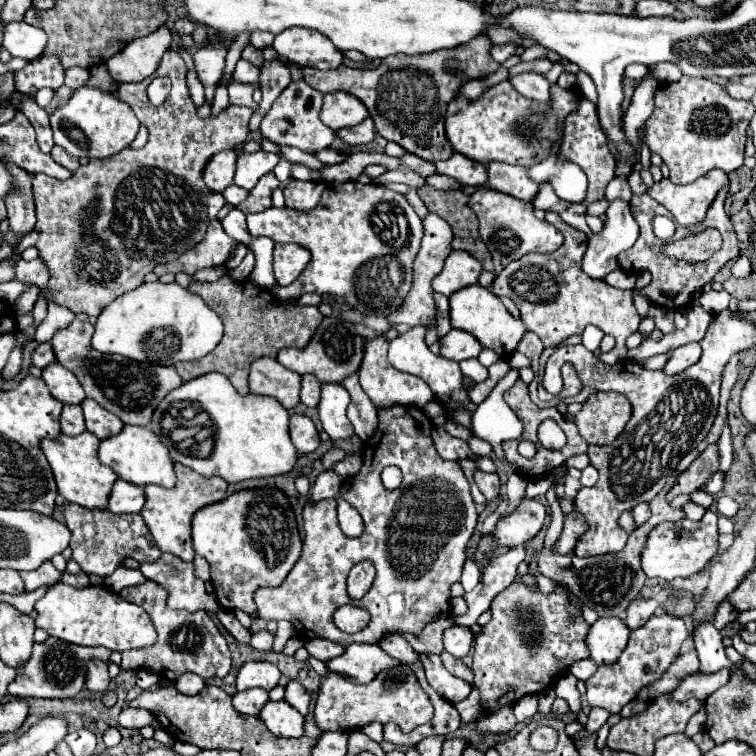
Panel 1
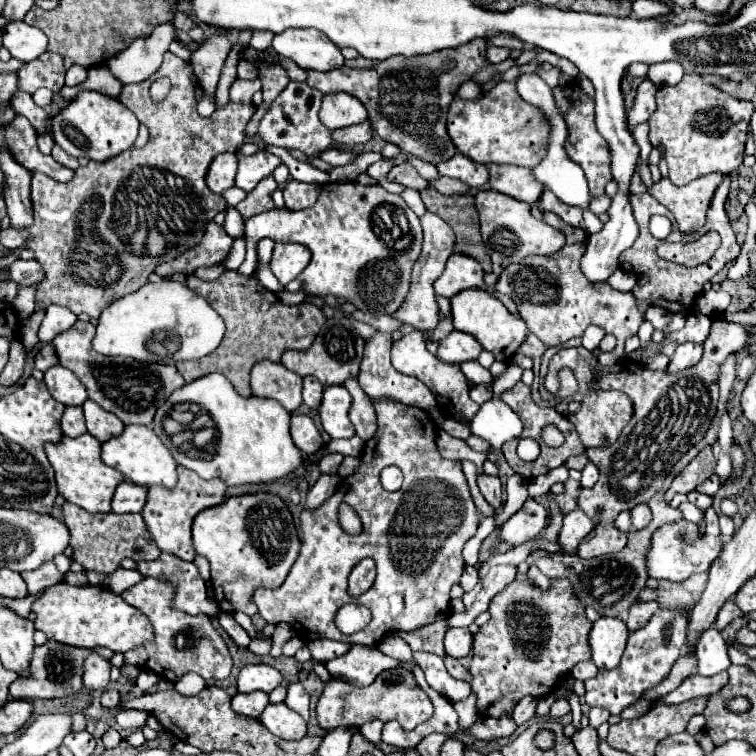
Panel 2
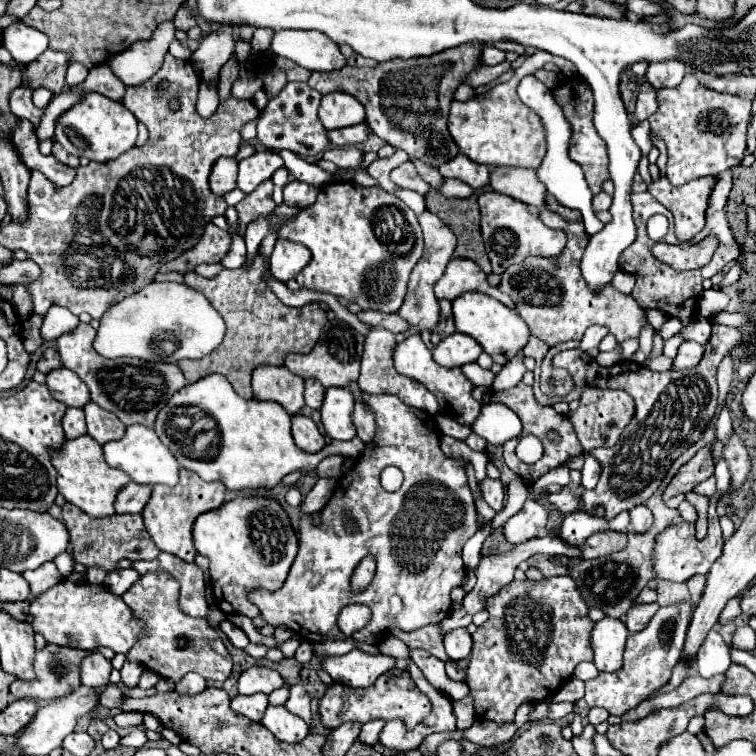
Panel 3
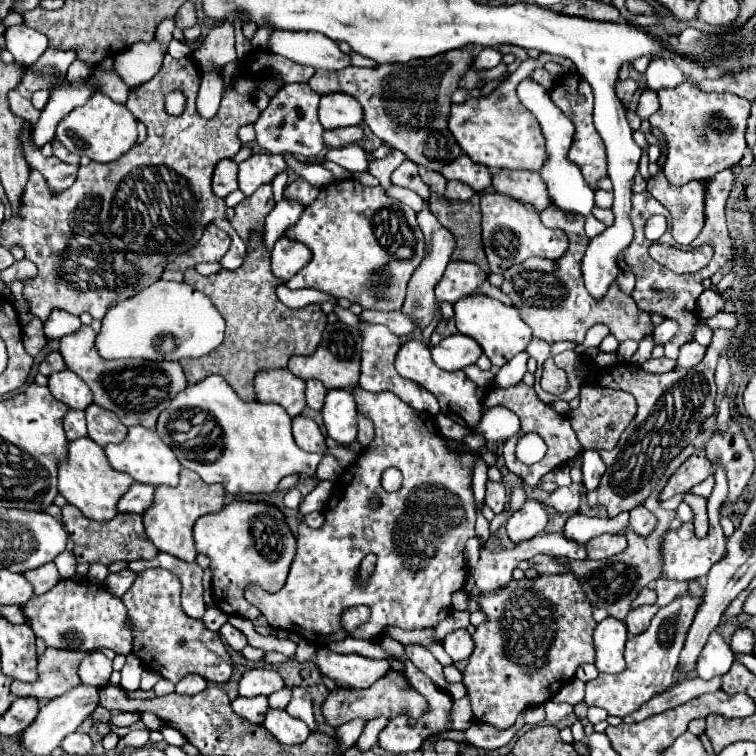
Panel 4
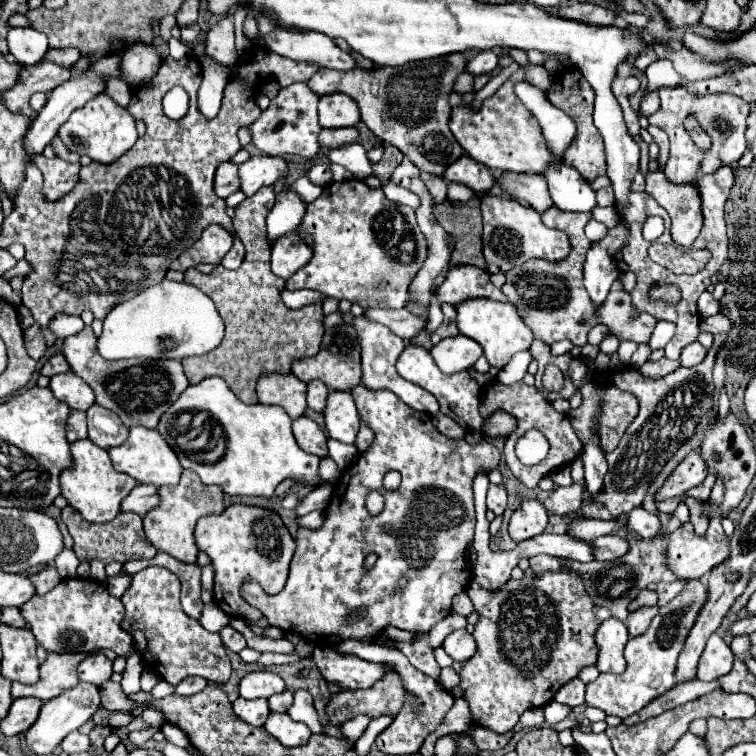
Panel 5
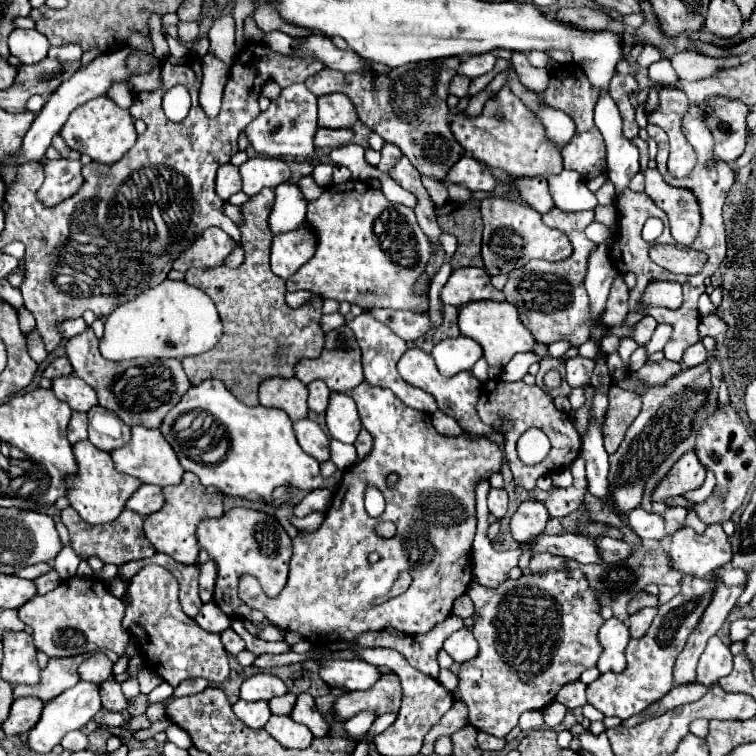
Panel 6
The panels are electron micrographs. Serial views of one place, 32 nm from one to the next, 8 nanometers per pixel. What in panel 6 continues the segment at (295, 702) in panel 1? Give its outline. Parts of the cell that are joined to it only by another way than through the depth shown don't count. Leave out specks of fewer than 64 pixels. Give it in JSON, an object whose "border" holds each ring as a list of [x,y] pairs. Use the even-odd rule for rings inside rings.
{"border":[[[298,694],[298,702],[296,702],[294,710],[292,710],[292,720],[308,726],[310,732],[312,732],[316,738],[328,736],[328,732],[330,732],[330,724],[328,724],[328,722],[324,720],[324,716],[316,710],[314,698],[308,696],[308,694]]]}

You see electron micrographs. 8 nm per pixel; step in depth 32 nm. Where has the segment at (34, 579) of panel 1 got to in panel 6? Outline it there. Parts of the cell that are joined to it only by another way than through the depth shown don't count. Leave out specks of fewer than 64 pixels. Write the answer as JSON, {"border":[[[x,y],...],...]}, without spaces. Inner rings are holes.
{"border":[[[52,570],[52,572],[48,572],[48,574],[44,574],[44,576],[40,576],[40,578],[34,580],[34,584],[38,588],[38,594],[46,594],[46,592],[58,588],[60,582],[62,582],[62,578],[58,576],[56,570]]]}

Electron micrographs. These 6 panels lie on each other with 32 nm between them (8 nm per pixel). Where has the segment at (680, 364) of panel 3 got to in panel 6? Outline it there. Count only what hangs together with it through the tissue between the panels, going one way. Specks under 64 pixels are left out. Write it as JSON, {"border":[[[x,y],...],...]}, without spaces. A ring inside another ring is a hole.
{"border":[[[696,342],[694,346],[690,346],[686,352],[684,352],[684,364],[686,366],[698,366],[706,360],[706,348],[702,342]]]}

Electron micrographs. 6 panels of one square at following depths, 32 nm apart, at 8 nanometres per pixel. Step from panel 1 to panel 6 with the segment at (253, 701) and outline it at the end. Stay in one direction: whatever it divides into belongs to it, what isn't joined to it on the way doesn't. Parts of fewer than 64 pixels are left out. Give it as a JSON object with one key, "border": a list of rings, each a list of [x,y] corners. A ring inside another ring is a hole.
{"border":[[[238,700],[234,706],[234,714],[248,726],[248,728],[264,728],[264,724],[268,722],[268,716],[272,716],[268,702],[244,702]]]}

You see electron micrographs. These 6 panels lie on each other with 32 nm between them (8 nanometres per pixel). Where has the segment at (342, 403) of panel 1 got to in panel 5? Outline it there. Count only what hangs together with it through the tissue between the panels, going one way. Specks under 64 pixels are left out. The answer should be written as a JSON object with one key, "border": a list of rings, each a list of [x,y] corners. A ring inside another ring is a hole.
{"border":[[[330,392],[324,418],[330,438],[344,444],[354,444],[360,430],[360,418],[350,392]]]}

